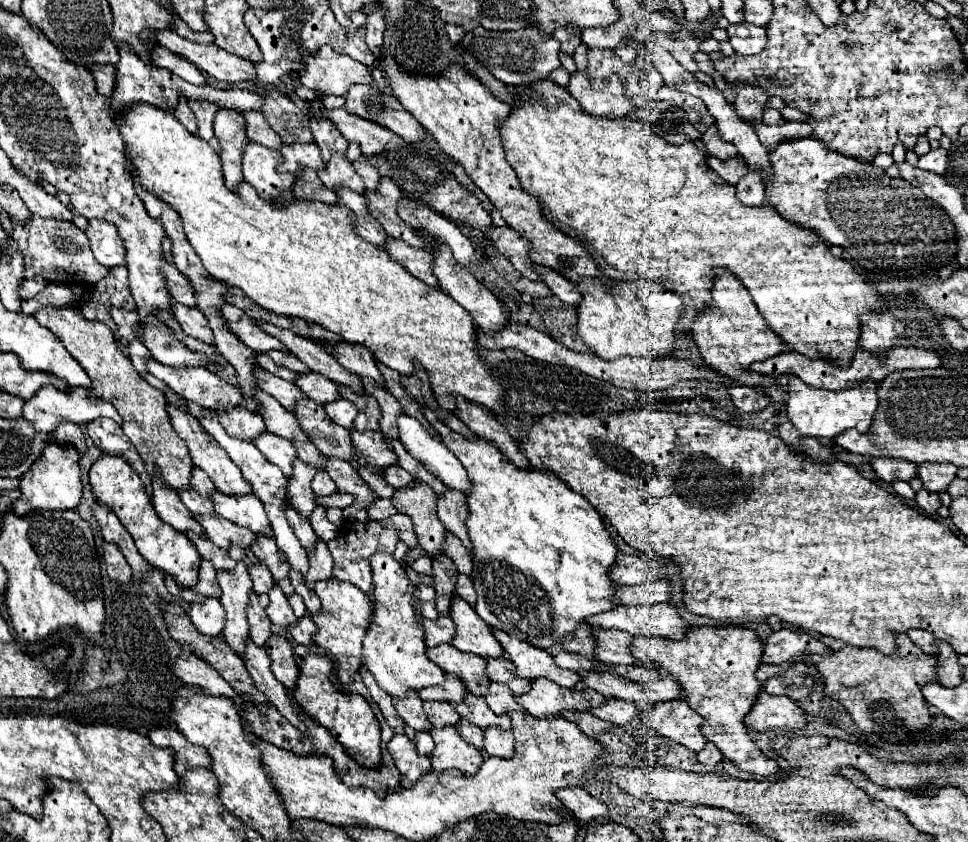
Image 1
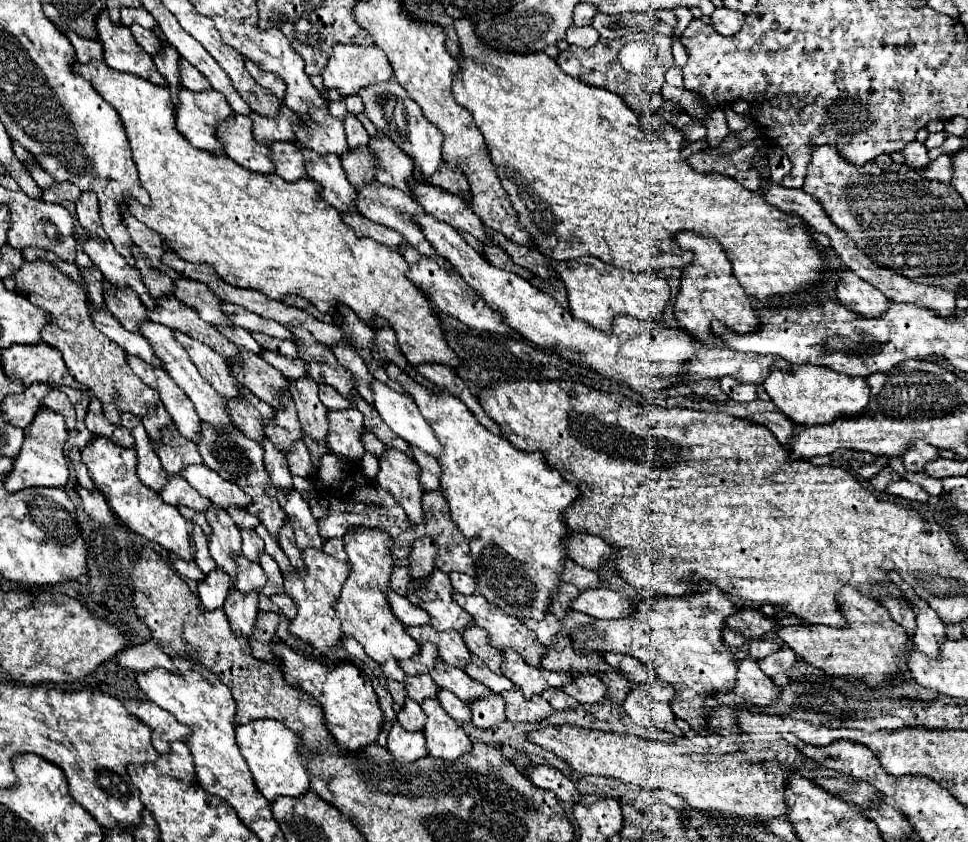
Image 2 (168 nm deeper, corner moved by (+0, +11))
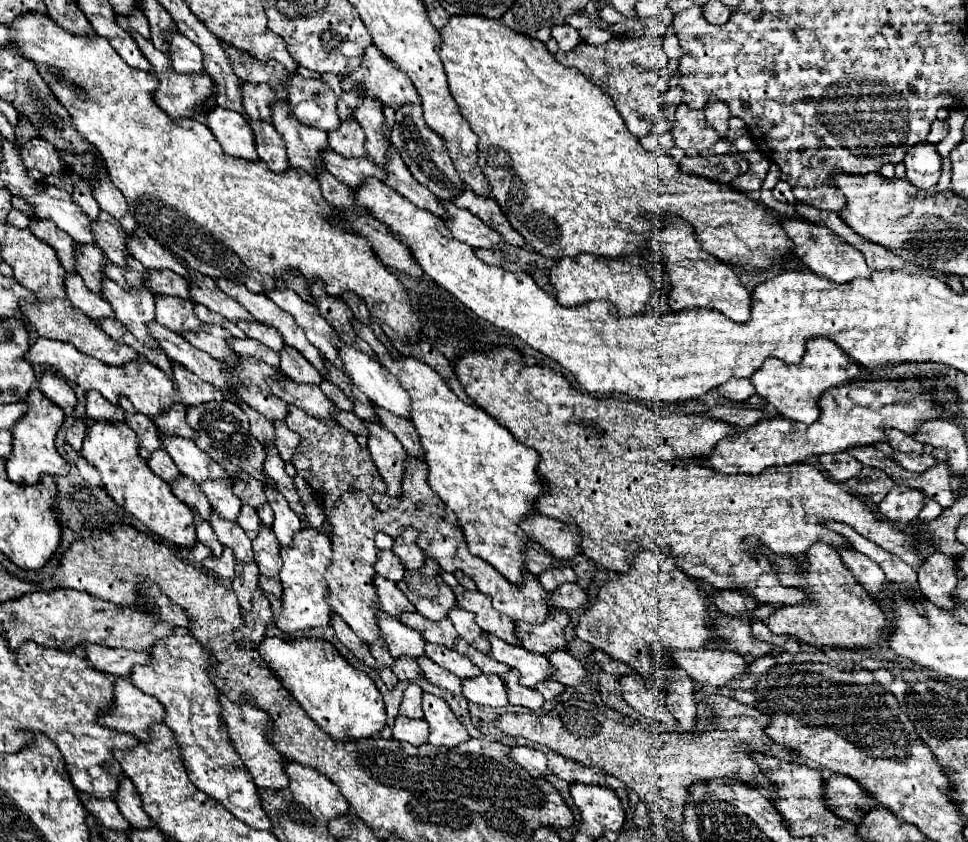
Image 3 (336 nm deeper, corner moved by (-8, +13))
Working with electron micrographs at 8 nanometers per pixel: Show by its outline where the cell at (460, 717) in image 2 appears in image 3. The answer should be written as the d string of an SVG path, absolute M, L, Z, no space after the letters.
M418 657L416 661L418 661L424 677L426 677L430 683L434 683L434 685L446 689L446 691L452 691L454 695L460 695L460 693L462 693L462 689L460 689L460 679L458 679L454 673L442 669L440 665L436 665L436 663L434 663L432 659L428 659L428 657L422 657L422 659Z

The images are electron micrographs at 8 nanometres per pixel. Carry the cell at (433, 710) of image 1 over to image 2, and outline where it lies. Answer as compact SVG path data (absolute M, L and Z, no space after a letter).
M418 675L418 677L406 677L406 691L408 697L414 699L416 703L424 703L426 699L436 699L440 687L436 687L436 683L432 681L430 675Z

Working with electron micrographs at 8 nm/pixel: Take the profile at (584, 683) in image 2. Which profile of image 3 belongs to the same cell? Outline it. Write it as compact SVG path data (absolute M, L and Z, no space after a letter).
M556 649L556 651L548 653L548 661L554 669L552 679L562 685L578 685L586 675L582 663L578 659L574 659L568 651Z

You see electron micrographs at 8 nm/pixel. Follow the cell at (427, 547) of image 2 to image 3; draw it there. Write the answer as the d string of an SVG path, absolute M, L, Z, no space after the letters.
M412 527L402 529L402 533L394 539L392 551L406 569L418 569L420 563L424 561L424 553L416 545L416 529L412 529Z

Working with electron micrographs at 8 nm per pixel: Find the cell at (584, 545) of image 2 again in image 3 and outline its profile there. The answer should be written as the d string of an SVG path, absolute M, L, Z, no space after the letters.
M532 513L520 523L520 529L528 535L528 539L542 545L560 561L570 561L580 553L580 531L574 525L564 525L562 521Z

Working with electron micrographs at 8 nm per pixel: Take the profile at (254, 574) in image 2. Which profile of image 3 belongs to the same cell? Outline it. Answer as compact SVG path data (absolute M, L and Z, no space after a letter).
M212 511L210 525L212 525L214 533L218 535L220 543L226 545L226 547L230 547L234 551L234 557L238 561L242 561L242 563L252 561L252 541L246 537L246 533L240 529L238 523L226 521L216 511Z

